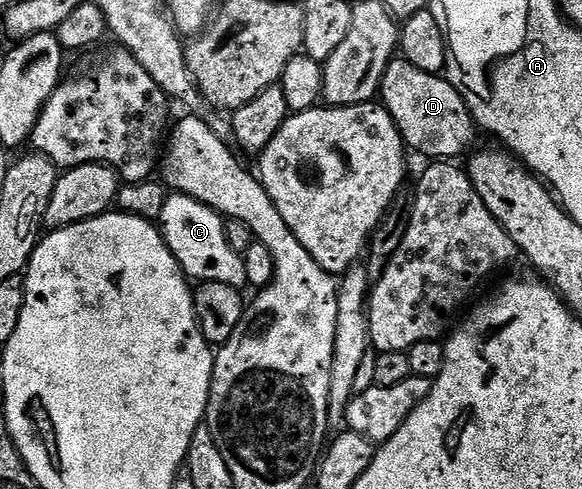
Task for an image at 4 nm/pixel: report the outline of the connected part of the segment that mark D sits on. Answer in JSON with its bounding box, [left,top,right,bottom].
[379,57,478,161]

